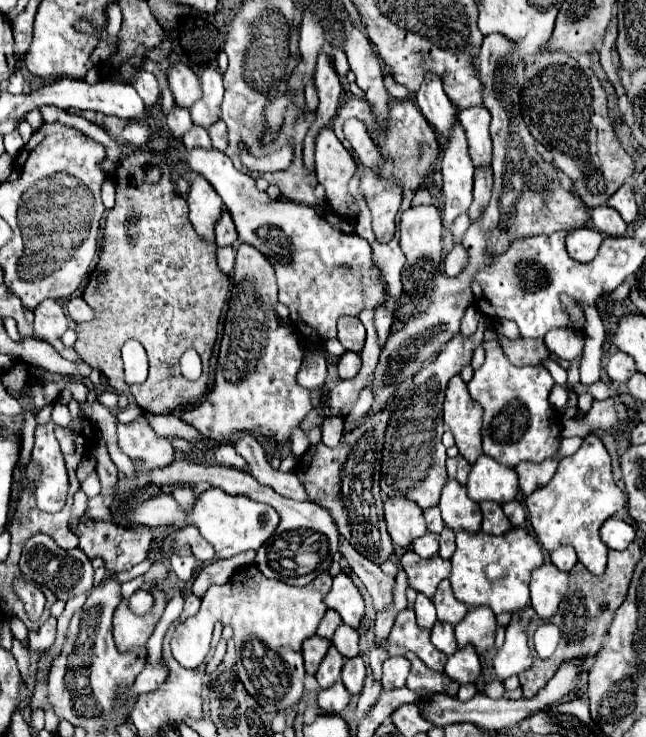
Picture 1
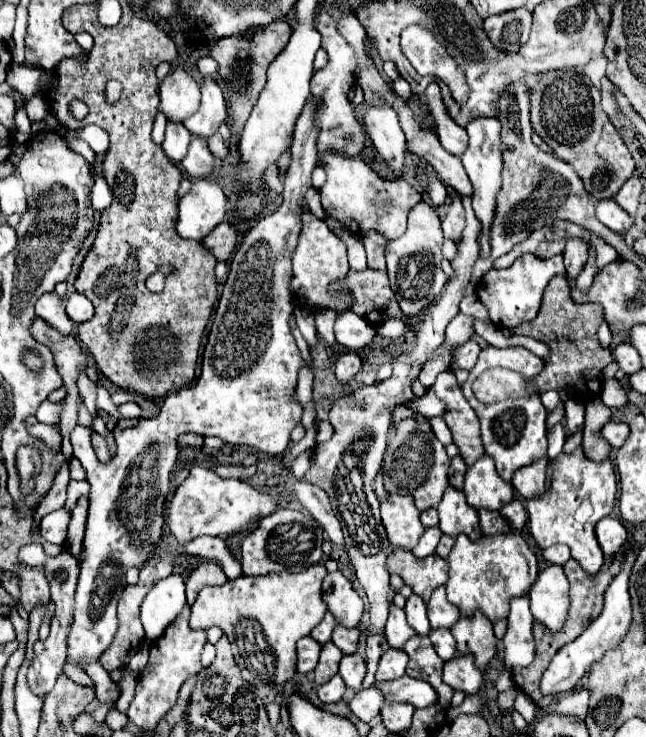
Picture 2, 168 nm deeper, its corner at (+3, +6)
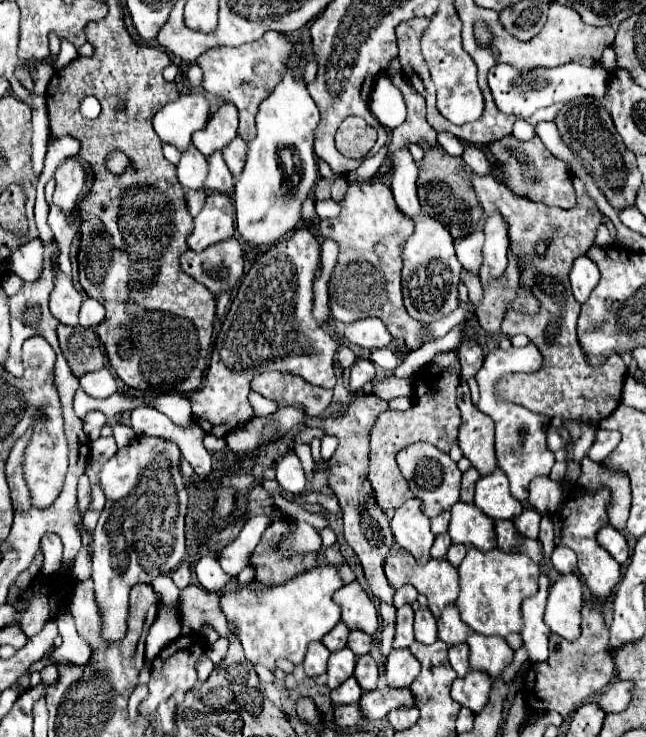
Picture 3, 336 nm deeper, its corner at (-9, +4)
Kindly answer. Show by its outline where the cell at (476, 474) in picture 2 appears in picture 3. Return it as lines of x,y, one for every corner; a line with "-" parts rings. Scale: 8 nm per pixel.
496,468
492,474
480,476
480,480
476,482
474,504
494,520
512,520
524,508
516,498
512,498
508,490
508,478
500,468

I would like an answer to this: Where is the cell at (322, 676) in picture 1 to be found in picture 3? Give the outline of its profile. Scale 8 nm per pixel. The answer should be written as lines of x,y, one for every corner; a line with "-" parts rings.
350,648
332,652
328,660
328,688
336,688
344,680
348,680
354,674
354,666
356,666
356,656

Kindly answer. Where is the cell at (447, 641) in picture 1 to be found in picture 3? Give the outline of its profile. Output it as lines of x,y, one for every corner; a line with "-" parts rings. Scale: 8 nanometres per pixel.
462,642
462,644
456,644
456,646
448,646
448,660
450,660
450,666
462,678
470,670
470,664
468,664
468,644

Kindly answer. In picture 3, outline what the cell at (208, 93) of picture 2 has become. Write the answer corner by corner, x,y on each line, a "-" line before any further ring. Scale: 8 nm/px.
222,102
210,116
204,130
192,134
192,142
204,156
210,156
212,152
222,150
228,142
232,142
236,130
238,130
238,110
230,102

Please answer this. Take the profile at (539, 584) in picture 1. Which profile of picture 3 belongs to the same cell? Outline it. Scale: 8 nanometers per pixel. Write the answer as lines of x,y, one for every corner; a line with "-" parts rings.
562,574
548,592
544,622
548,628
566,638
576,640
580,636
580,608
582,608
582,582
576,574

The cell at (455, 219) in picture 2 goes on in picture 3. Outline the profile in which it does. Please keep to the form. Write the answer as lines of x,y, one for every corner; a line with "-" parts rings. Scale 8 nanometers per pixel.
480,226
476,230
472,230
468,236
458,238
454,242
456,246
456,256
460,260
460,264
470,270
470,272
478,272
480,264
482,264
482,247
484,244
484,232

